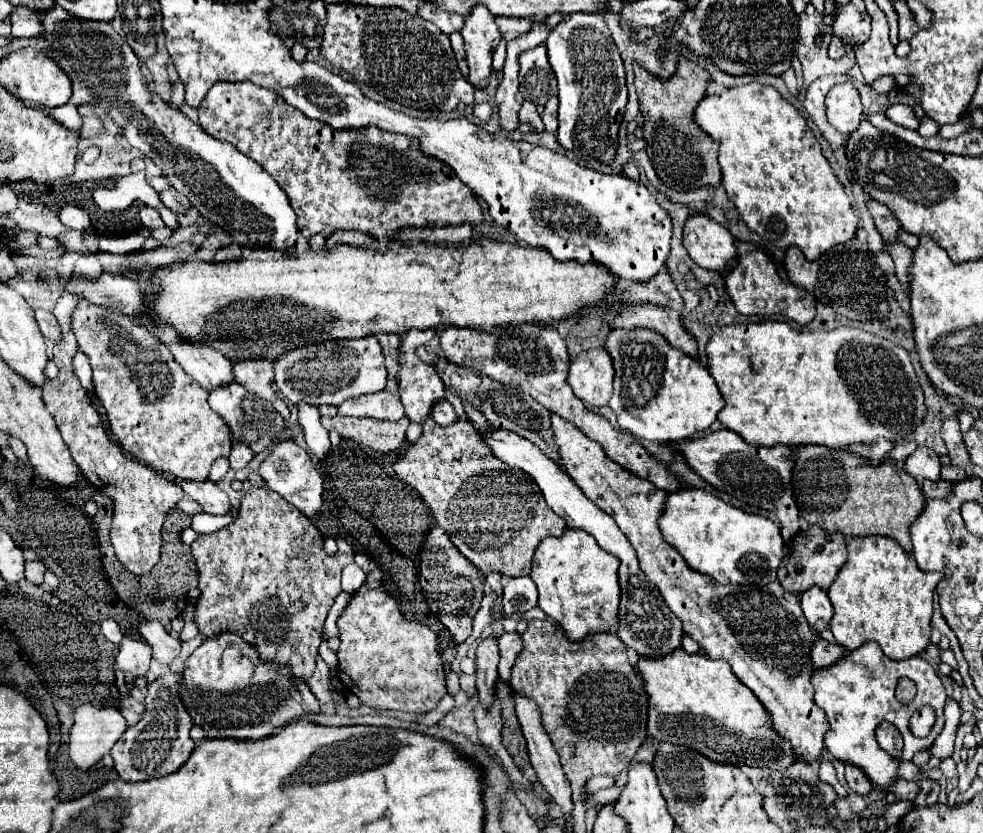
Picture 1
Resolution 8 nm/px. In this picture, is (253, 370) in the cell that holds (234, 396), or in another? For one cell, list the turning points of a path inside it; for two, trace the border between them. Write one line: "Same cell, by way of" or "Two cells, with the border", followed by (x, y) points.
Two cells, with the border (235, 382), (238, 382), (245, 390), (248, 390), (249, 394), (257, 395), (259, 400), (269, 401), (285, 420)

